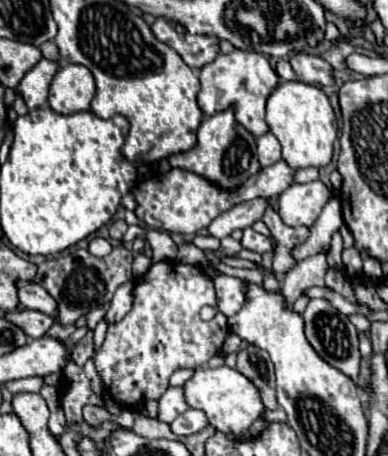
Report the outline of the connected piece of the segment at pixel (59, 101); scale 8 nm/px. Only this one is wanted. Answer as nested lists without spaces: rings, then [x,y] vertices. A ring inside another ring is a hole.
[[[65,65],[59,69],[49,87],[49,105],[59,115],[87,111],[95,95],[95,81],[87,67]]]

